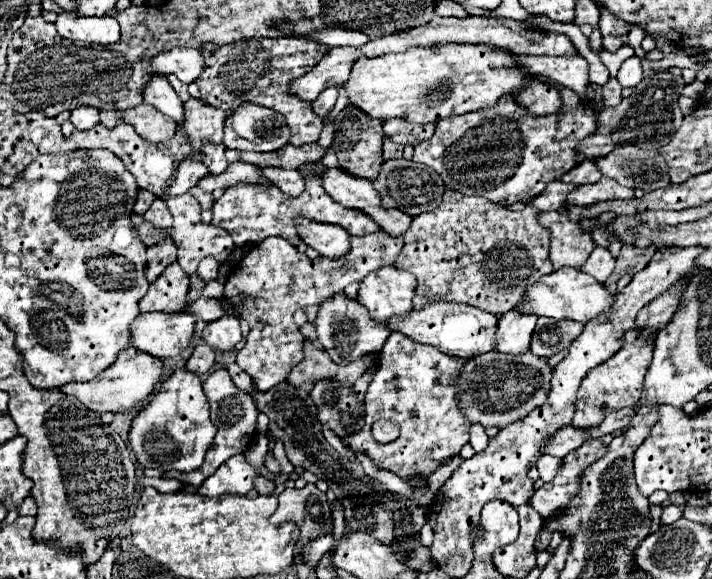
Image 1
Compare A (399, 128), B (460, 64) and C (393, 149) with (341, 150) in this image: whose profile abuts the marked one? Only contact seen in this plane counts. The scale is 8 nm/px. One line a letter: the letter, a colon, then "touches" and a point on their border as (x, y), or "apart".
A: touches (383, 131)
B: touches (366, 113)
C: touches (382, 148)

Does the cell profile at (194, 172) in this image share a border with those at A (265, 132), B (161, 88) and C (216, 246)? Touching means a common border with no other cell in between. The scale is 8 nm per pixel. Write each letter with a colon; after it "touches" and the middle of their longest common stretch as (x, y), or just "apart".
A: apart
B: apart
C: touches (177, 195)

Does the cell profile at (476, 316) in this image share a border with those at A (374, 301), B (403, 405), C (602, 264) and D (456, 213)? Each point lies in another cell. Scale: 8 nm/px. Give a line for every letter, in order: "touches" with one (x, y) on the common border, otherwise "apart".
A: touches (399, 318)
B: touches (428, 344)
C: apart
D: touches (459, 303)

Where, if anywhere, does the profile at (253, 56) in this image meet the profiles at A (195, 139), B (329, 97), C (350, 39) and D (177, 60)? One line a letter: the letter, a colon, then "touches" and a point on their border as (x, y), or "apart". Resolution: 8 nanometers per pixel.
A: touches (214, 106)
B: touches (315, 111)
C: touches (316, 42)
D: touches (203, 63)

